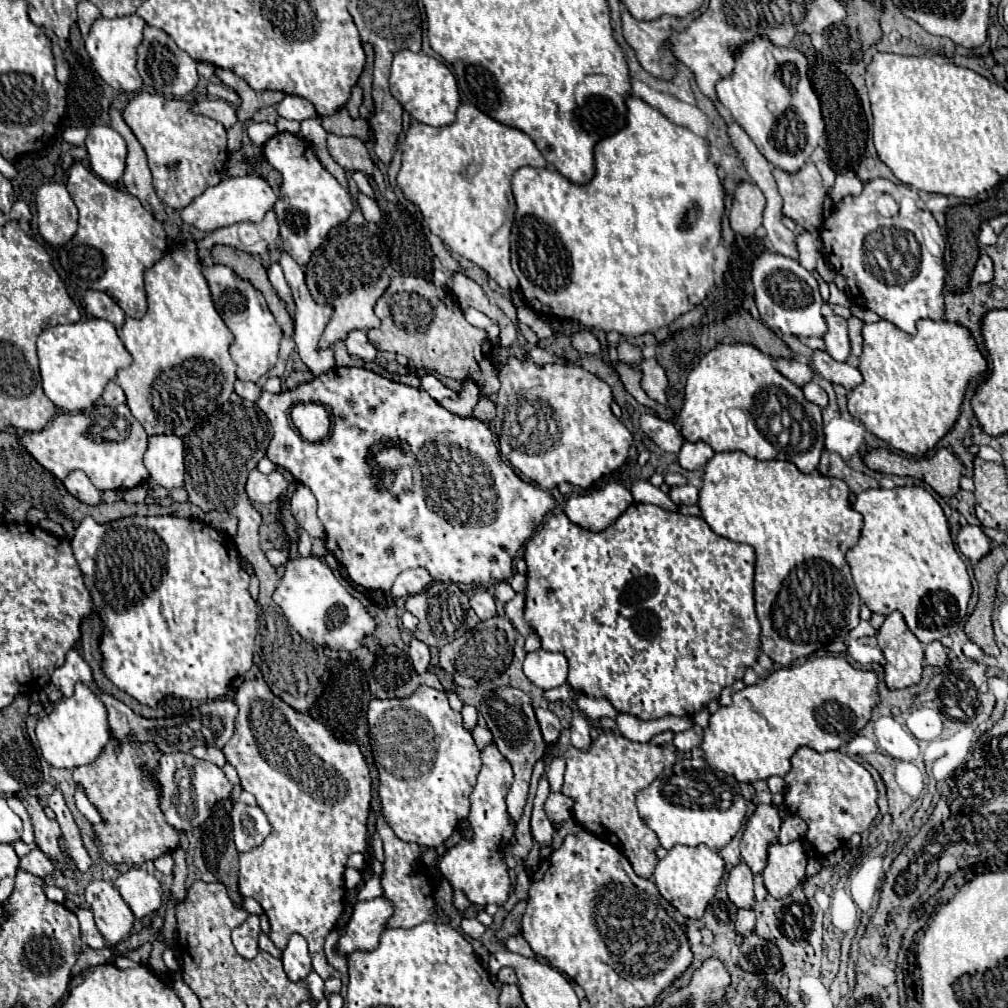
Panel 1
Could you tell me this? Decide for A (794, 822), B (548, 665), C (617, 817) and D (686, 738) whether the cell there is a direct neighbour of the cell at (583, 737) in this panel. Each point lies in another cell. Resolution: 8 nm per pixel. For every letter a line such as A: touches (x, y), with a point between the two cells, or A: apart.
A: apart
B: apart
C: touches (580, 748)
D: apart

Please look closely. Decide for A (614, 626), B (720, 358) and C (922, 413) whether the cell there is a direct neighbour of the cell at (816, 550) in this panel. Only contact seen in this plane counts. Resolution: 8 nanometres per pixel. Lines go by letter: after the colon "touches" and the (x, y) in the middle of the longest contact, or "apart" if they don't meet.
A: touches (753, 571)
B: touches (767, 459)
C: apart

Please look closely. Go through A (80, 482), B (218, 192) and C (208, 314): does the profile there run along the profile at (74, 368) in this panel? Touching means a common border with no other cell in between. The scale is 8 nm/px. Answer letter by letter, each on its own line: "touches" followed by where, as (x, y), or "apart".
A: apart
B: apart
C: touches (126, 350)

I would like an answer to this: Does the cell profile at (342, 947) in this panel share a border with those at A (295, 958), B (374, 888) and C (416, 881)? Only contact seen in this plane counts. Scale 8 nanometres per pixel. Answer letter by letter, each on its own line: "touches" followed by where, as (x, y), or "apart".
A: apart
B: touches (368, 900)
C: touches (392, 908)

